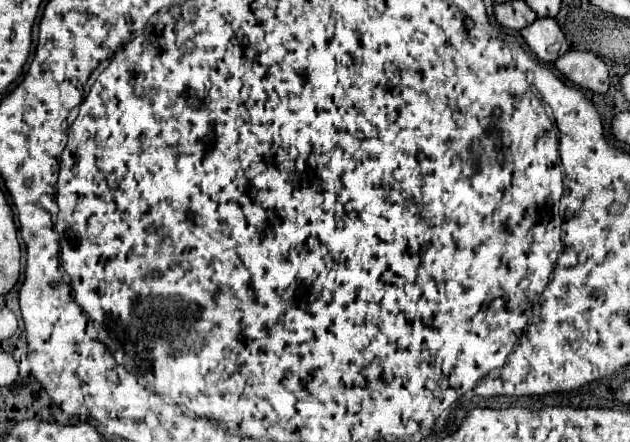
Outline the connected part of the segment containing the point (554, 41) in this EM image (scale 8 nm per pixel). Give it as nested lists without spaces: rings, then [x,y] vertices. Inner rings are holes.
[[[537,18],[521,30],[525,42],[541,62],[553,62],[569,50],[565,34],[555,18]]]

